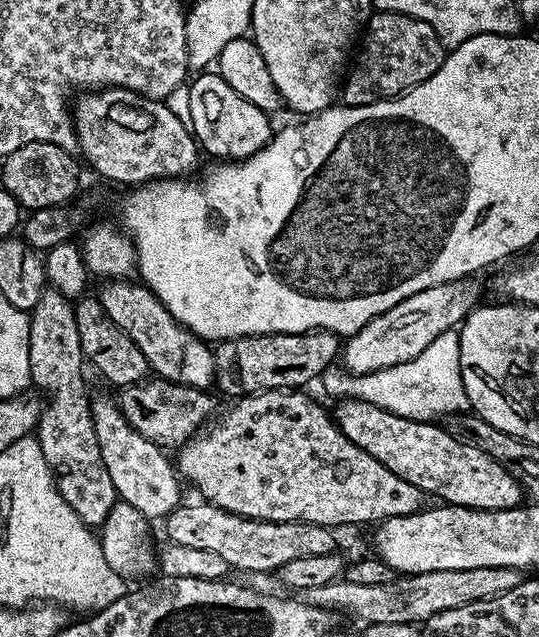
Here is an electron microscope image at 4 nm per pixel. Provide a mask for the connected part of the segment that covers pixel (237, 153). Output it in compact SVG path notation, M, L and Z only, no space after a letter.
M202 73L197 76L198 80L194 84L191 82L190 96L186 99L186 107L190 110L188 114L188 126L198 141L199 148L203 152L206 151L210 155L215 155L218 161L241 161L250 159L260 149L264 149L266 144L272 138L272 130L270 131L271 116L265 111L256 109L256 105L252 105L252 101L244 101L244 97L240 97L240 93L236 93L236 89L232 89L232 85L228 85L228 81L224 81L217 73Z

